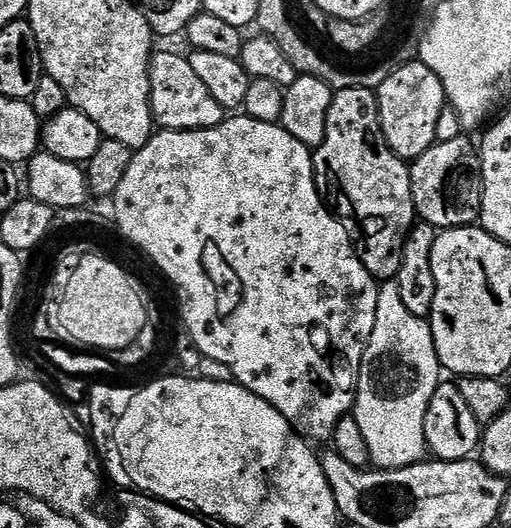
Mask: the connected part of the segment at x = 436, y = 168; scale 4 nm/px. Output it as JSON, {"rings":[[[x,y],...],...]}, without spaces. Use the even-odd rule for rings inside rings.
{"rings":[[[464,137],[449,141],[437,140],[421,157],[410,165],[412,171],[412,198],[416,204],[417,218],[432,225],[437,231],[466,229],[480,220],[484,198],[484,173],[480,170],[480,151]]]}

